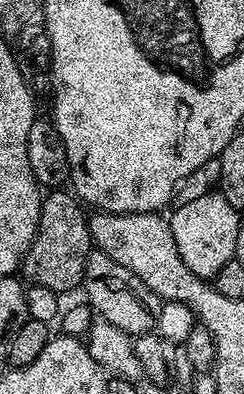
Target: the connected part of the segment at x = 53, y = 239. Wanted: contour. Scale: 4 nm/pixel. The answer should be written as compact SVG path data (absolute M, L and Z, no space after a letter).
M55 189L42 196L39 224L21 271L31 278L30 282L36 287L66 293L82 284L83 270L92 250L91 225L84 204L70 190Z

